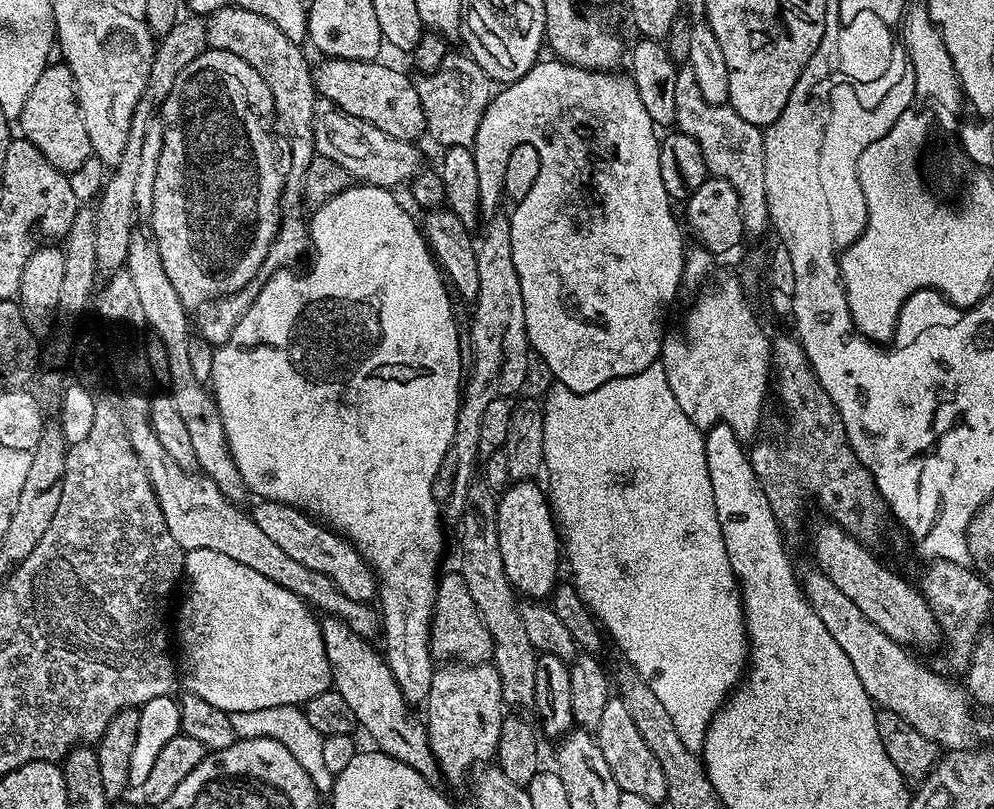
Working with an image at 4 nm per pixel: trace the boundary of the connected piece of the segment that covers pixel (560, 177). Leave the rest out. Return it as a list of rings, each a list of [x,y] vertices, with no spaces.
[[[555,58],[537,61],[532,68],[512,84],[505,85],[492,97],[483,112],[482,121],[476,132],[492,132],[492,124],[500,128],[500,124],[508,124],[508,132],[516,132],[519,144],[529,144],[538,150],[538,158],[542,158],[542,170],[538,170],[538,179],[526,198],[515,201],[510,236],[514,246],[514,268],[518,270],[518,282],[522,286],[522,302],[526,306],[526,334],[531,351],[544,359],[546,367],[552,371],[552,380],[566,386],[571,392],[586,394],[590,390],[598,390],[606,382],[614,378],[626,378],[630,374],[638,374],[660,360],[660,350],[664,346],[666,329],[664,319],[668,316],[668,307],[676,300],[676,291],[681,291],[684,279],[684,244],[685,233],[682,224],[676,221],[672,213],[673,201],[668,196],[662,175],[660,175],[660,136],[639,97],[629,75],[618,75],[610,70],[595,70],[575,67]]]

